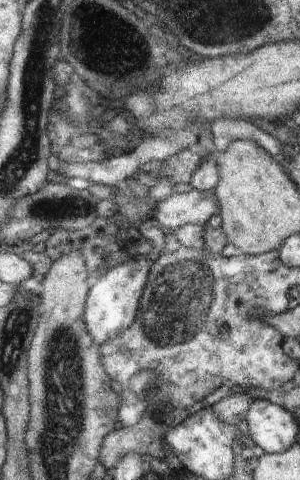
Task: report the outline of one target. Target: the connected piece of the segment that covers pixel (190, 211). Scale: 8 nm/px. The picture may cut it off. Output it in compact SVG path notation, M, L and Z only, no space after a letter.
M214 191L172 192L156 205L151 218L160 227L174 230L186 224L206 226L210 217L220 213L215 197Z

